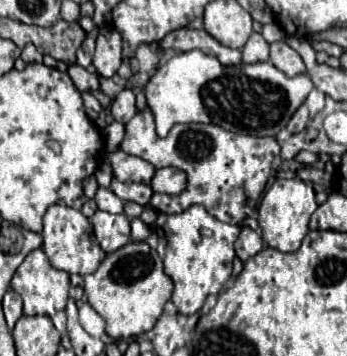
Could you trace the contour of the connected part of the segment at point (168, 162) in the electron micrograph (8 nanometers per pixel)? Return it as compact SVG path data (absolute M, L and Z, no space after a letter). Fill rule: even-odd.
M149 108L137 112L125 126L125 138L119 146L121 150L125 150L127 154L139 156L147 162L151 162L155 168L165 168L165 166L173 166L179 168L187 174L187 190L179 196L171 196L167 194L154 193L151 197L151 206L157 212L163 214L177 214L187 210L193 204L201 204L205 206L205 210L215 216L221 222L227 224L239 224L249 216L255 216L257 212L257 204L265 192L265 186L271 178L271 160L279 154L279 144L275 142L275 138L257 138L253 134L245 134L244 132L227 132L221 126L215 124L177 124L169 130L169 134L165 138L159 138L155 134L155 118L153 112Z

